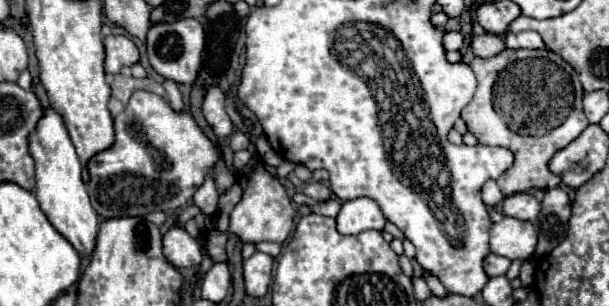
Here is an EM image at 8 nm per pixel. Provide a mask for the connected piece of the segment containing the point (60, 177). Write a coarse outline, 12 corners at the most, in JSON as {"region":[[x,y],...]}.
{"region":[[43,108],[29,134],[41,210],[81,256],[97,214],[65,122]]}

